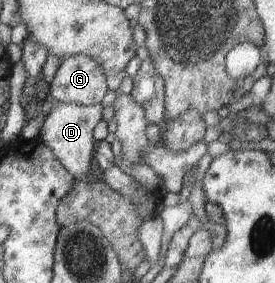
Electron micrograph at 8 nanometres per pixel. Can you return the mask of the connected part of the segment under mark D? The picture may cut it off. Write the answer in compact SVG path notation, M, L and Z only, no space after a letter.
M56 101L48 102L48 113L41 132L38 137L49 145L49 149L57 157L57 160L71 173L73 181L88 181L87 173L91 169L91 161L94 158L95 142L93 133L97 123L103 120L103 105L101 103L93 106L71 105L69 103L59 103Z

